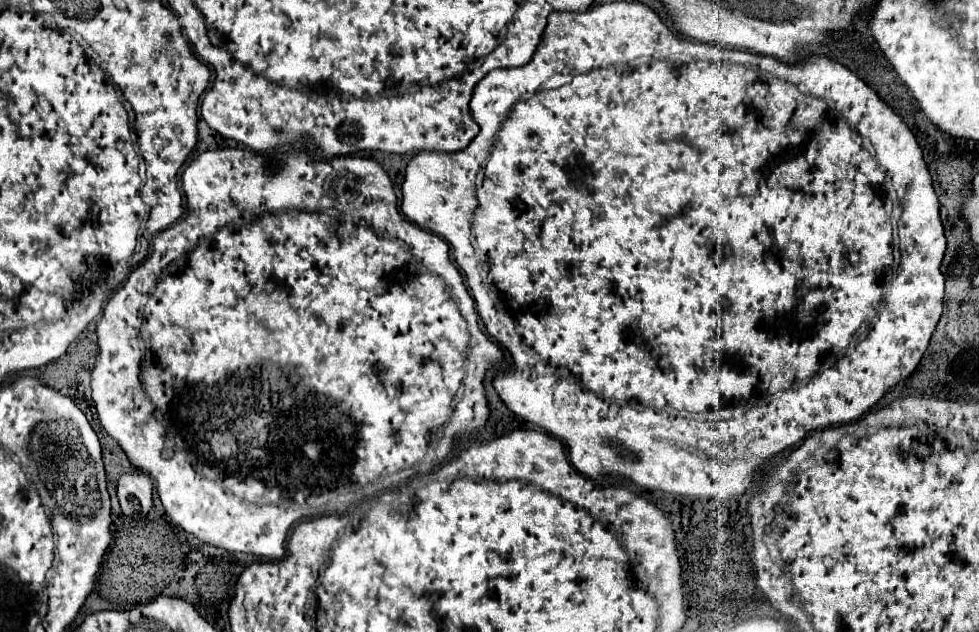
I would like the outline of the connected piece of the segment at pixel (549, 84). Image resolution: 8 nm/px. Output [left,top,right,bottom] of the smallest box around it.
[540,74,576,90]

